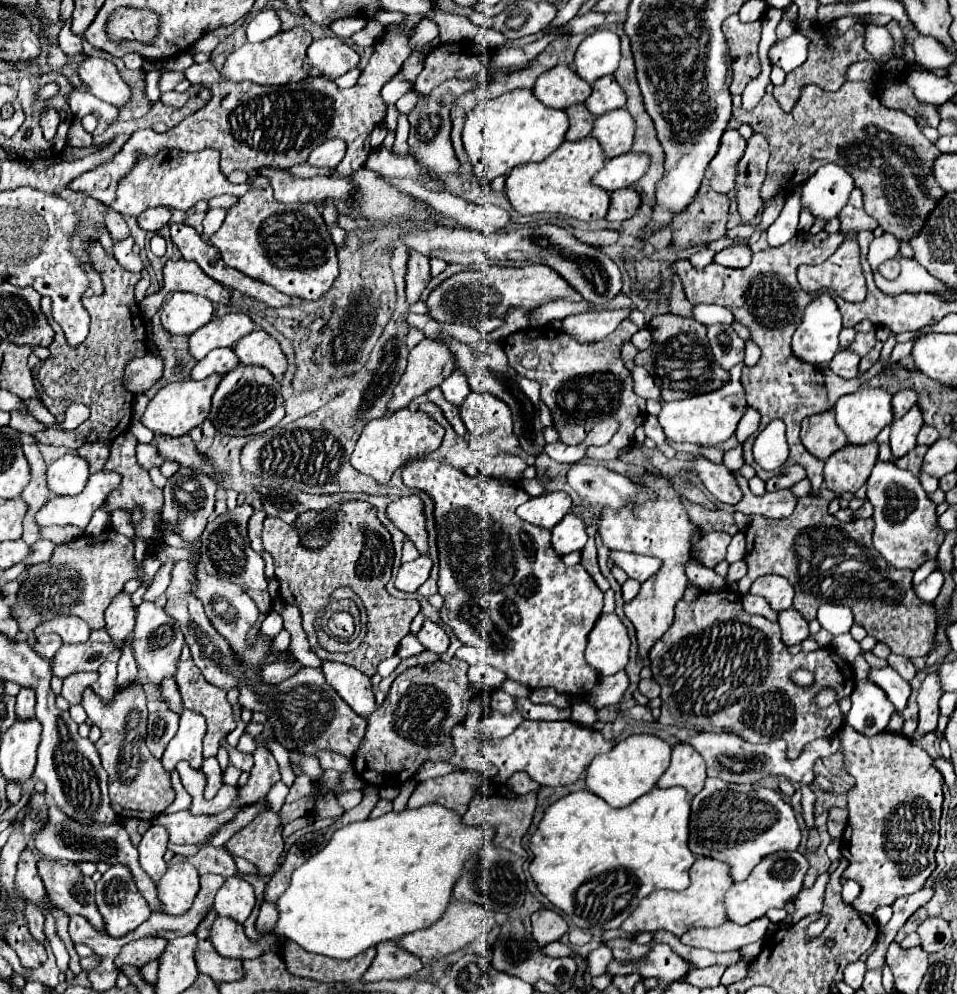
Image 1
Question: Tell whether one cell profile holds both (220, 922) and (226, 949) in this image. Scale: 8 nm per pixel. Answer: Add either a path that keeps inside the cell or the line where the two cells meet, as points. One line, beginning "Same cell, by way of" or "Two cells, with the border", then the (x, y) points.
Same cell, by way of (222, 936)

